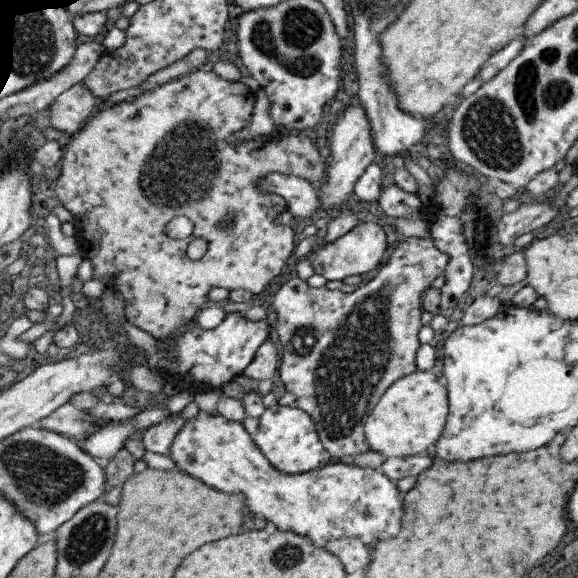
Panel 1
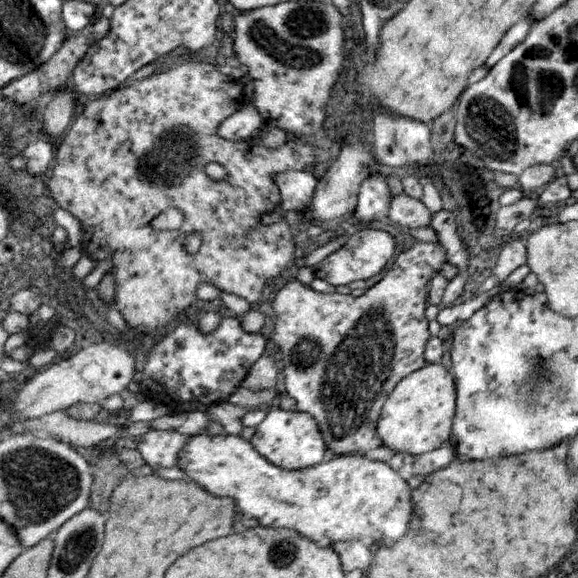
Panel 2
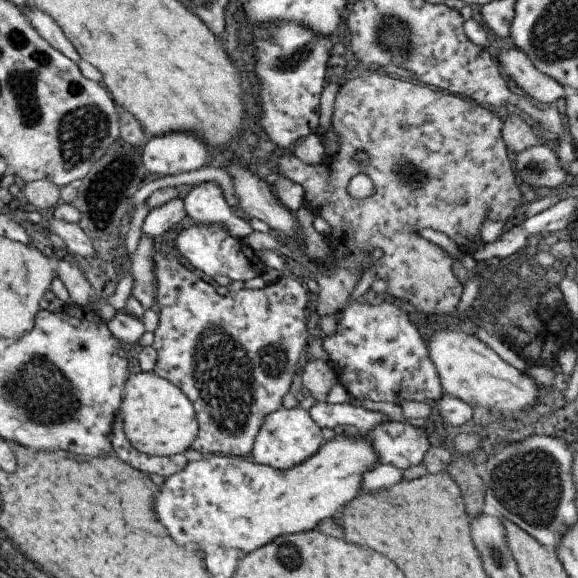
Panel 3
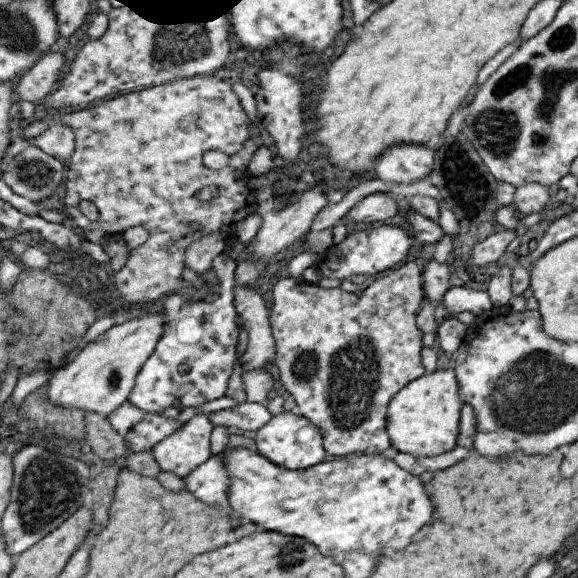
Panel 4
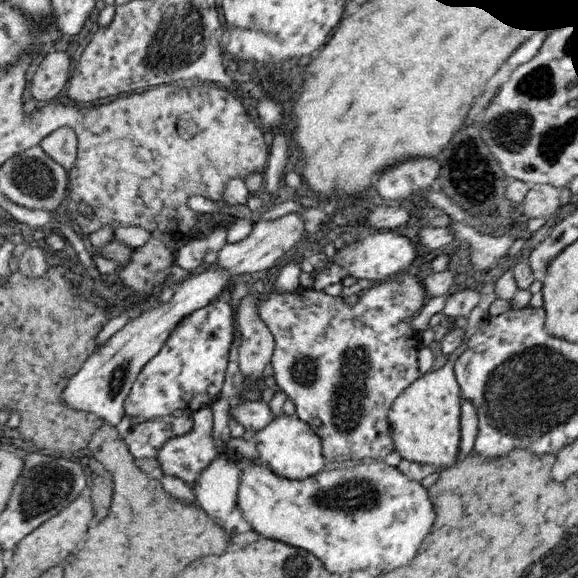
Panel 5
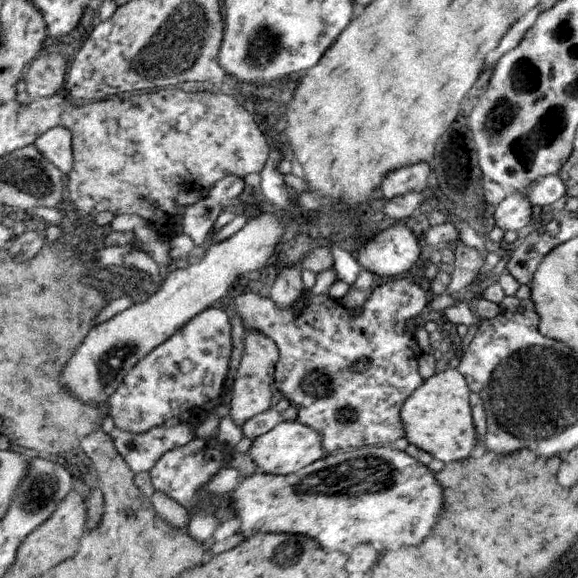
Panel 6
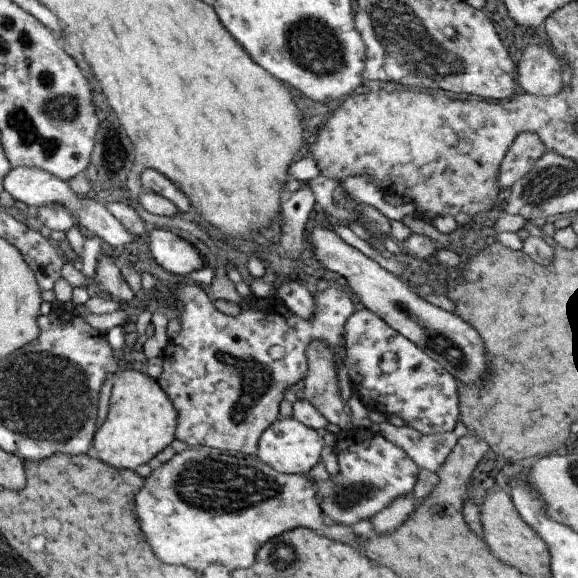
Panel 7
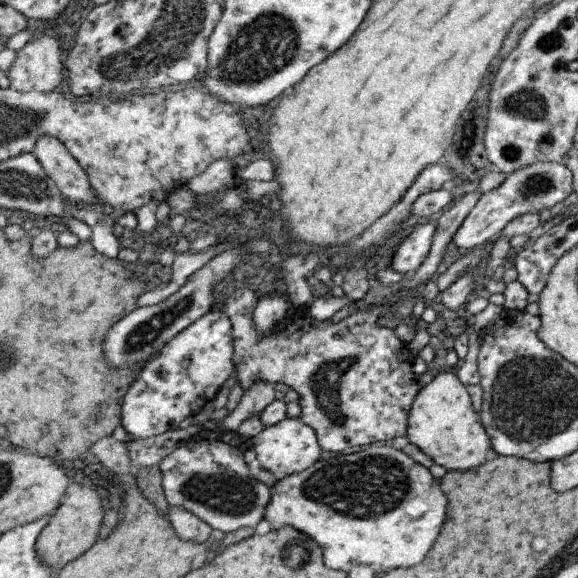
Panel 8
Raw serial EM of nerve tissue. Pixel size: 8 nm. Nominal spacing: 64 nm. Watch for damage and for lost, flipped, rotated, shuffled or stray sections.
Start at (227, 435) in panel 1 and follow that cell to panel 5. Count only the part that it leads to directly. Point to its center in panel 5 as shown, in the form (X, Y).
(367, 516)

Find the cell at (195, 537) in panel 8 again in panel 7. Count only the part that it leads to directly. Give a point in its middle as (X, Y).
(386, 518)

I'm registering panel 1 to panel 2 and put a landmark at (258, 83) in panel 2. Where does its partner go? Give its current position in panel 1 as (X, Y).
(262, 91)

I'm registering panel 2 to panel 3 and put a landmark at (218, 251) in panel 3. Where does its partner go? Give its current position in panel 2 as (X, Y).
(362, 256)

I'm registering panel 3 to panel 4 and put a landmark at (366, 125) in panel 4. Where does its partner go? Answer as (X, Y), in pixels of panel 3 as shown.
(211, 125)

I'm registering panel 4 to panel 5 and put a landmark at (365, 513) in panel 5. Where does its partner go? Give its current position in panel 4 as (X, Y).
(364, 501)

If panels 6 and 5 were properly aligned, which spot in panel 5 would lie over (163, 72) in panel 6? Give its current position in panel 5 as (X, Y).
(162, 70)

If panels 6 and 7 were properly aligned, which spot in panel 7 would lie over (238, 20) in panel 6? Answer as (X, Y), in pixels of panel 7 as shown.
(339, 18)

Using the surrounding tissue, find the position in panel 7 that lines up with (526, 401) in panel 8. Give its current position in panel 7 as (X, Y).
(51, 401)

